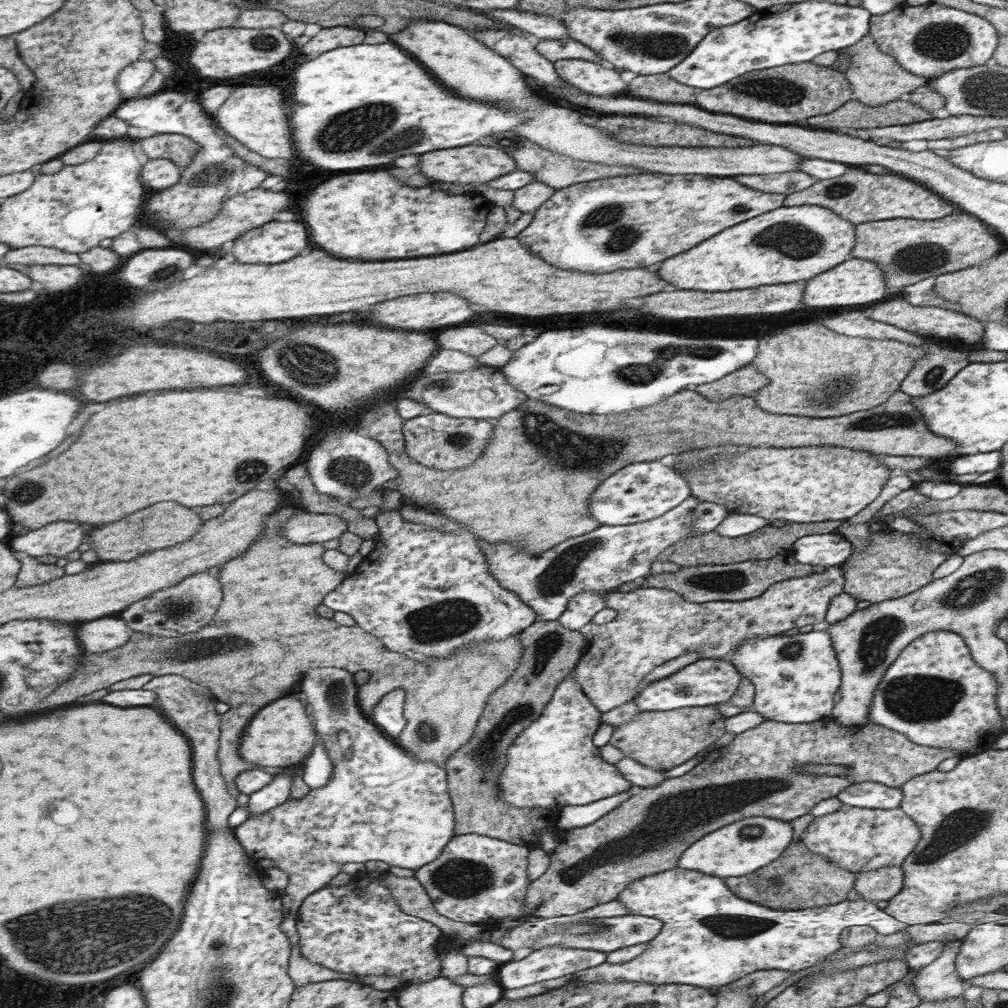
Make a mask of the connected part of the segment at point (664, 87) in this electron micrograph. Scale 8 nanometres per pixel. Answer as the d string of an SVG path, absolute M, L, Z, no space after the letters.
M667 73L637 75L630 83L630 92L656 102L672 104L694 104L700 90L685 84L678 84Z

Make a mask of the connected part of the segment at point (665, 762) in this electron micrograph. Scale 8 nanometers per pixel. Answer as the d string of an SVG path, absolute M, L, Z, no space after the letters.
M717 705L707 708L684 708L667 711L639 712L626 724L615 726L610 745L622 750L625 757L654 770L666 771L680 766L700 752L709 750L712 743L727 731L727 718Z

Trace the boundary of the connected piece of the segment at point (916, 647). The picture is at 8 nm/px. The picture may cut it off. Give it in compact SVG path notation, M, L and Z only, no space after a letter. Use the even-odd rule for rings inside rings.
M938 630L920 637L918 640L913 641L907 649L904 649L899 657L896 657L894 664L884 674L883 681L879 683L876 696L872 698L871 719L872 723L887 726L890 730L900 731L900 733L908 735L911 742L916 745L932 746L933 748L944 750L957 750L957 752L963 754L963 757L971 757L974 754L990 750L996 739L1003 734L1003 728L1005 728L1004 718L1000 716L999 712L999 684L995 682L995 676L990 671L983 670L982 666L976 662L971 655L966 640L962 639L962 636L955 634L954 631L946 630Z

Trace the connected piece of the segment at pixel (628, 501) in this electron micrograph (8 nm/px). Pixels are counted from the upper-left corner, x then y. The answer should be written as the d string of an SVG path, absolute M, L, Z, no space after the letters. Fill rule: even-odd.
M668 461L636 462L616 471L603 484L600 484L599 488L596 488L596 492L591 498L591 514L592 518L596 518L602 525L631 525L637 522L651 521L653 518L671 512L690 496L691 486L688 485L688 481L674 468L671 468Z

